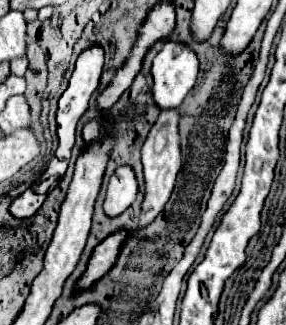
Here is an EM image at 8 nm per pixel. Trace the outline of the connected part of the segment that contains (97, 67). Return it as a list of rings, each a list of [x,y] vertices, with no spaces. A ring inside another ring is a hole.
[[[91,46],[87,50],[81,52],[77,64],[75,64],[75,70],[73,70],[73,76],[69,80],[69,86],[67,90],[61,94],[59,102],[57,102],[57,116],[55,116],[55,122],[57,122],[57,138],[59,138],[59,146],[57,146],[57,152],[55,152],[55,158],[49,162],[47,170],[43,172],[43,180],[49,180],[49,178],[61,178],[67,170],[67,164],[69,164],[69,154],[71,154],[71,148],[75,144],[75,128],[77,128],[77,122],[79,118],[83,116],[83,112],[87,110],[87,104],[89,104],[89,98],[91,94],[97,90],[99,86],[99,78],[101,78],[101,70],[103,70],[103,48],[101,46]]]

